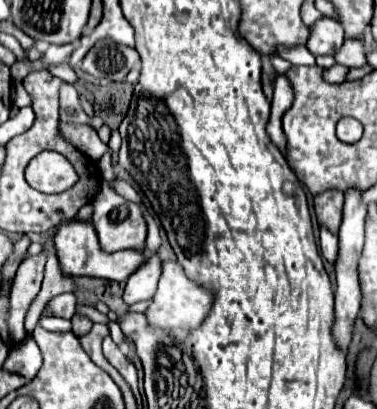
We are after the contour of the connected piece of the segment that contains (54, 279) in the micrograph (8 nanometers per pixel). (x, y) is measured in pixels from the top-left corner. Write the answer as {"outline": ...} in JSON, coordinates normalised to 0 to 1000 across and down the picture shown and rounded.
{"outline":[[[135,614],[135,619],[125,623],[114,702],[109,702],[109,711],[98,716],[98,726],[88,731],[88,741],[77,746],[72,770],[66,770],[66,809],[72,809],[72,819],[88,814],[98,785],[103,785],[103,775],[109,775],[109,760],[119,756],[119,746],[125,746],[146,721],[194,716],[199,707],[204,707],[204,697],[194,692],[194,682],[172,682],[172,677],[162,672],[162,658],[156,658],[146,614]]]}

